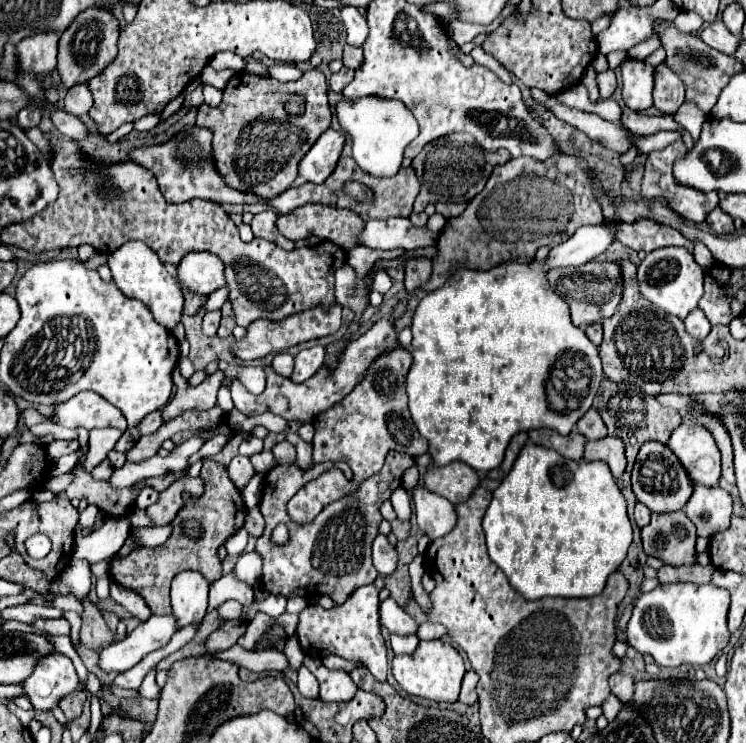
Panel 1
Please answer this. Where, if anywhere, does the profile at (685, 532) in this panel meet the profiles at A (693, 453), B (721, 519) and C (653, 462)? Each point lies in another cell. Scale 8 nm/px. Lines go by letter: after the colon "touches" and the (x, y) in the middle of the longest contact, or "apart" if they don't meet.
A: apart
B: touches (691, 521)
C: touches (666, 512)

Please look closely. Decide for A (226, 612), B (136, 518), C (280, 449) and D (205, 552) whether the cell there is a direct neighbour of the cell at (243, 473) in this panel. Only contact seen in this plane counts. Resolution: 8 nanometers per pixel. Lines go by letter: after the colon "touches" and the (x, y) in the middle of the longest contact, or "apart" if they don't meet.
A: apart
B: apart
C: apart
D: touches (231, 480)

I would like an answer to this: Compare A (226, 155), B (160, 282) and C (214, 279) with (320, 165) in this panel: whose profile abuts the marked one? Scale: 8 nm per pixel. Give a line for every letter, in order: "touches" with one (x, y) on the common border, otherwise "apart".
A: touches (311, 147)
B: apart
C: apart

